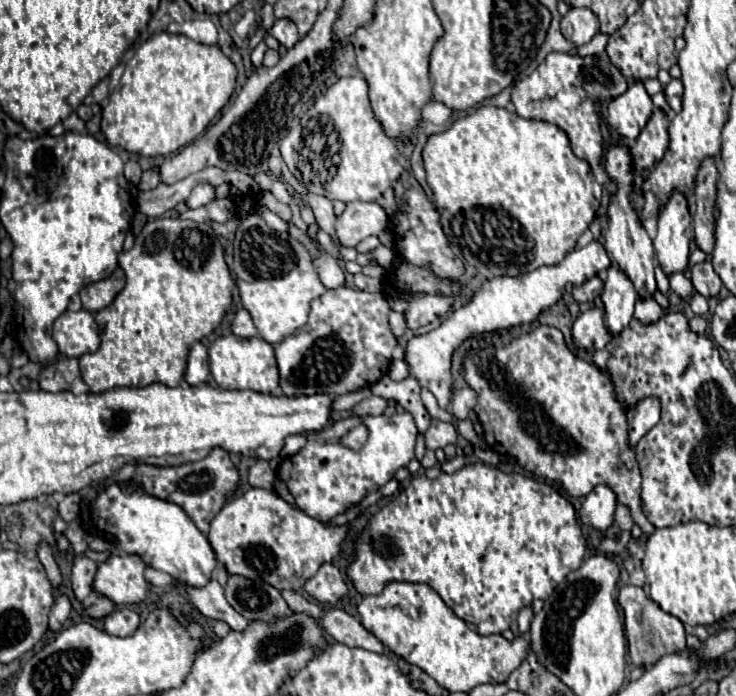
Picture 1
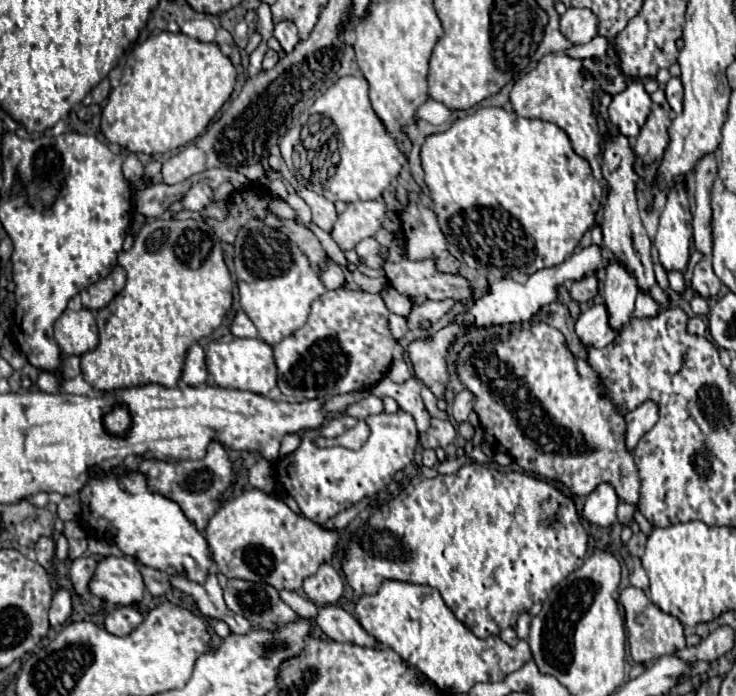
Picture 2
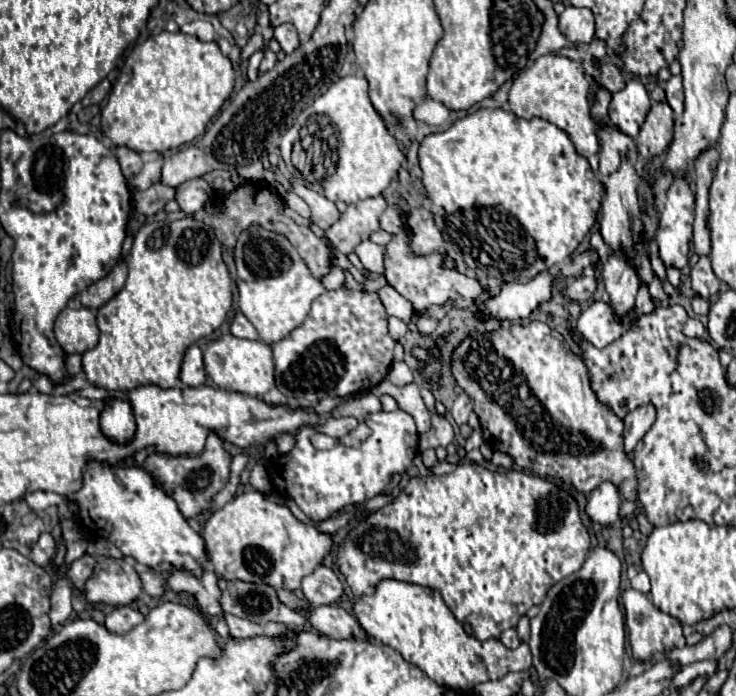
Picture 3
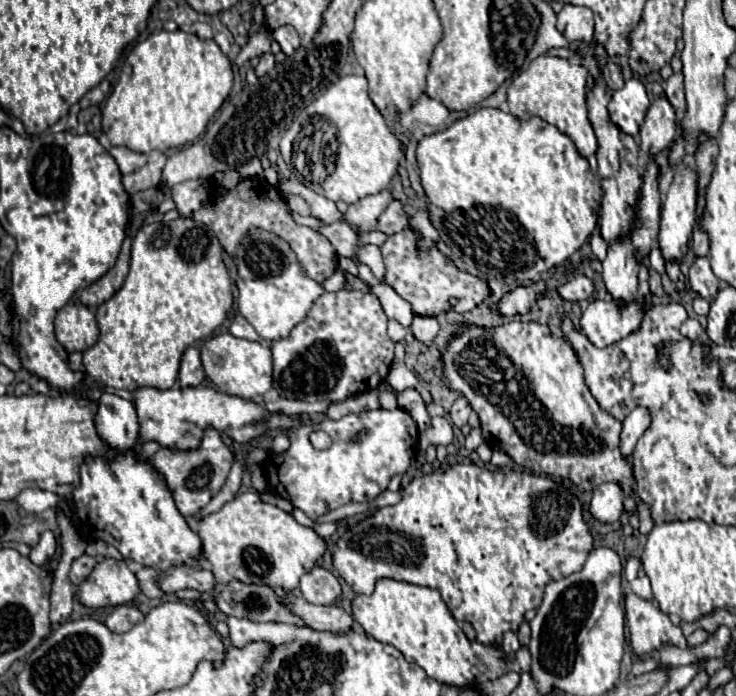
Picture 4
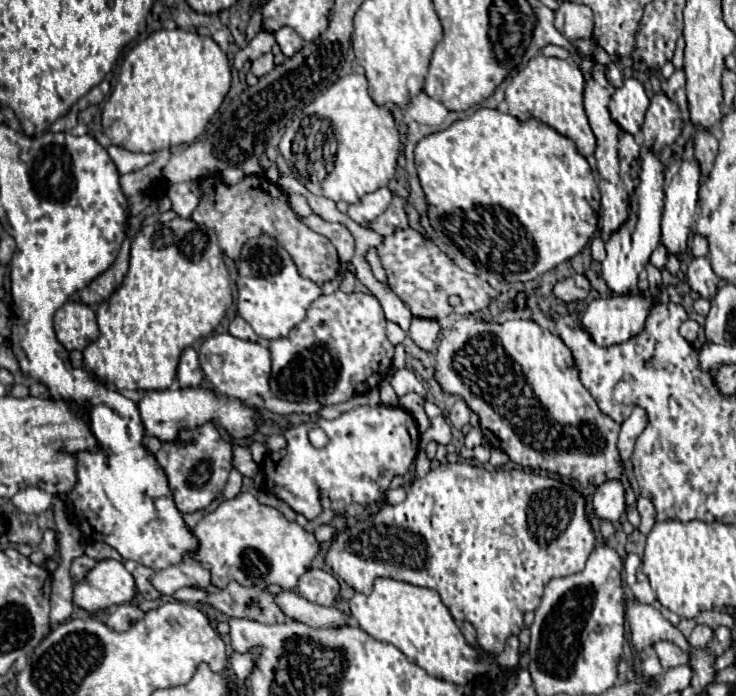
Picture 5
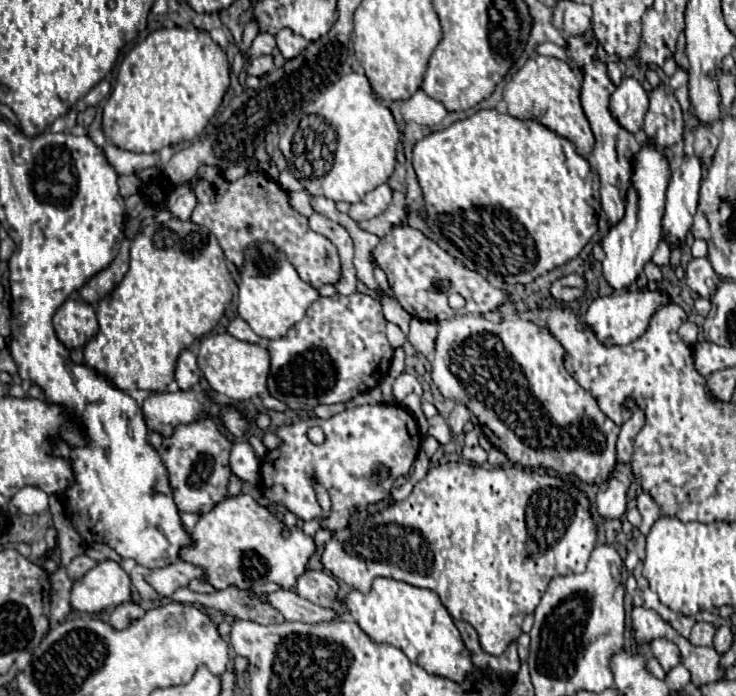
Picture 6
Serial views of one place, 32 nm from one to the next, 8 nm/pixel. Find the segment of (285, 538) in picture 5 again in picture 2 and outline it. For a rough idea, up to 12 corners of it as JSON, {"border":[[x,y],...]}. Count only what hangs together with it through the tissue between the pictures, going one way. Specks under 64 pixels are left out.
{"border":[[252,488],[206,540],[228,578],[300,590],[340,530]]}

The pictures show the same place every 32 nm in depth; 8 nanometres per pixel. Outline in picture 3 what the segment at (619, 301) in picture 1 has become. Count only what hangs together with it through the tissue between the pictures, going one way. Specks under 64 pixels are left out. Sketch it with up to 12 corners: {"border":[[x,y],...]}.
{"border":[[624,252],[602,264],[614,316],[626,320],[640,288]]}

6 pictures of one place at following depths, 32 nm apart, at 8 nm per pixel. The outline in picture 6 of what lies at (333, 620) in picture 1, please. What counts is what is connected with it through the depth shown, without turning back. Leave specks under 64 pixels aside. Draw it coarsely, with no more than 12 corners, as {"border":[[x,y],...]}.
{"border":[[294,590],[264,596],[286,620],[320,624],[340,618]]}

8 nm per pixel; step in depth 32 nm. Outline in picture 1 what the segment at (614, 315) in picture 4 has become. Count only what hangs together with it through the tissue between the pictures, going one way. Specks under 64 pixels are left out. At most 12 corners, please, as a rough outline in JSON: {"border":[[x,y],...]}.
{"border":[[602,308],[576,318],[576,348],[600,350],[612,340]]}

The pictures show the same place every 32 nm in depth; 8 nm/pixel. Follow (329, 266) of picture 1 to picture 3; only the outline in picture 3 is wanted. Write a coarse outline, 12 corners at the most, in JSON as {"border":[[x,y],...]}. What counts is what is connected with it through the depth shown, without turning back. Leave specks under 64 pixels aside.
{"border":[[336,264],[322,276],[328,290],[344,286],[344,270]]}

